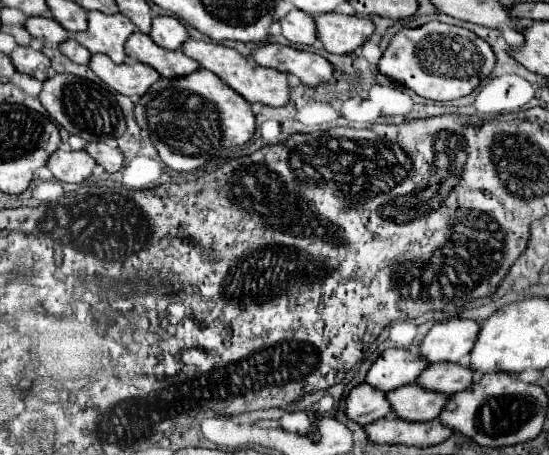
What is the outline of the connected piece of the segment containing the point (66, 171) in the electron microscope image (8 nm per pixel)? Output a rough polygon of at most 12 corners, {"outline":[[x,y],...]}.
{"outline":[[59,148],[47,166],[61,182],[83,182],[97,162],[85,150]]}

